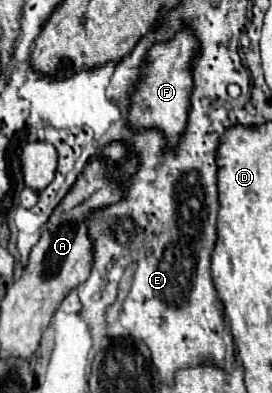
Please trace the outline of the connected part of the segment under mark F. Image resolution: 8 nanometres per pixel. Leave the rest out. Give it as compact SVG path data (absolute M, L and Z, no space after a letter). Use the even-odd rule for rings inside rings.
M183 29L171 39L169 43L153 45L147 55L147 65L143 69L143 79L137 93L129 105L129 121L137 127L157 127L169 139L169 145L177 143L179 135L187 123L187 109L189 109L189 95L193 89L191 69L189 63L197 53L197 39L189 29Z

